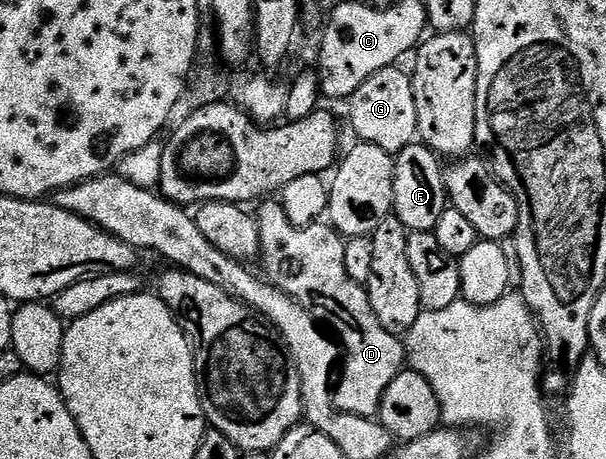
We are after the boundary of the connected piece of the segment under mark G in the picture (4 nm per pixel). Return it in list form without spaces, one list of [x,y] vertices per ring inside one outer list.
[[[398,65],[387,66],[381,72],[373,72],[357,92],[349,99],[351,126],[359,142],[368,142],[392,156],[416,141],[419,133],[417,124],[417,100],[413,100],[411,75]]]

